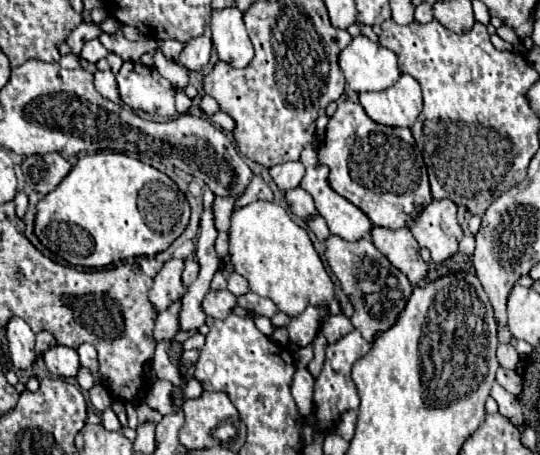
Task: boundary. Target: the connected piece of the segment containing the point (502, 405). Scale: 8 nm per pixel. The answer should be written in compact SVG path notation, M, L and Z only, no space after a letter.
M494 382L490 396L498 402L500 414L502 414L502 416L506 416L514 426L522 428L524 420L522 420L522 406L520 406L518 398L516 398L514 394L508 394L508 392L498 384L498 382Z

